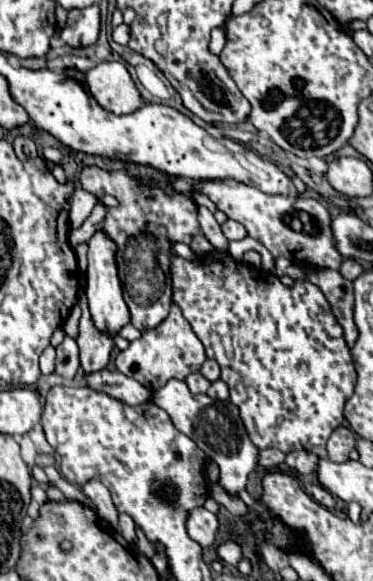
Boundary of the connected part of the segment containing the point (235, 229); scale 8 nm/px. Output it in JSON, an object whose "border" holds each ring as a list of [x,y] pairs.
{"border":[[[235,220],[223,222],[223,224],[221,224],[221,230],[223,230],[223,234],[227,236],[227,240],[241,240],[241,238],[247,236],[247,230],[245,230],[239,222],[235,222]]]}

